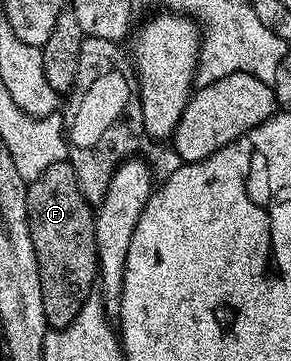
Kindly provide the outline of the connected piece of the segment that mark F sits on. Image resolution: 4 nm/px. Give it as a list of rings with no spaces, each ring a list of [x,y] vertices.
[[[68,161],[43,169],[43,173],[39,173],[39,177],[35,177],[28,184],[25,196],[31,229],[31,245],[35,245],[35,257],[39,261],[39,285],[43,293],[45,321],[53,329],[66,327],[71,325],[71,321],[75,321],[75,317],[79,317],[79,309],[83,309],[83,305],[94,294],[95,284],[99,279],[95,211],[83,197],[75,169]]]

